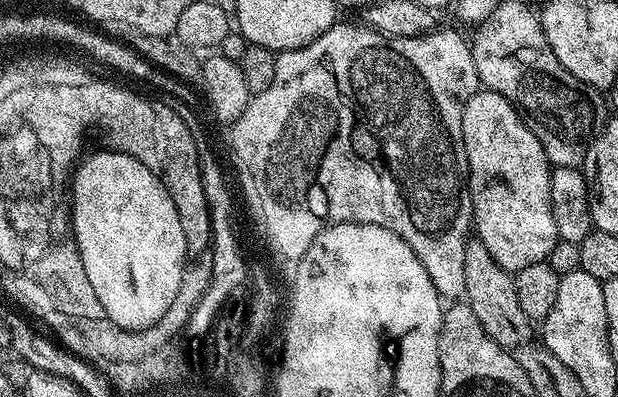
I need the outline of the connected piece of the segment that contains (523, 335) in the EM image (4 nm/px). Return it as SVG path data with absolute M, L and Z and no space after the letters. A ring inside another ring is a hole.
M476 238L466 239L463 250L463 278L467 282L465 287L464 303L475 310L475 318L479 318L479 326L488 336L501 348L516 350L520 344L530 343L532 334L534 335L534 325L523 314L519 307L519 297L515 295L514 273L505 272L495 258L487 251L487 246Z

